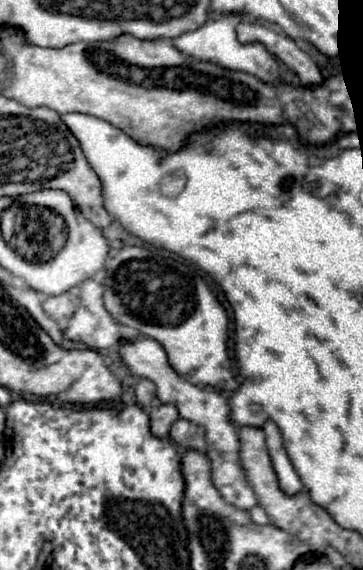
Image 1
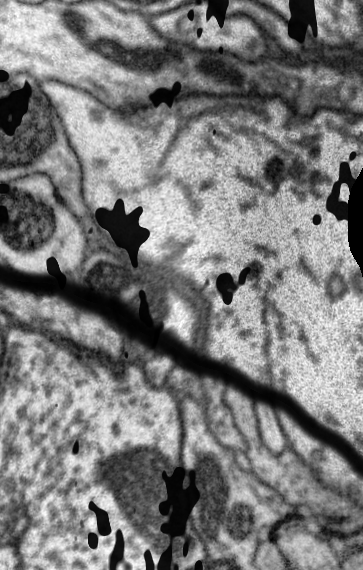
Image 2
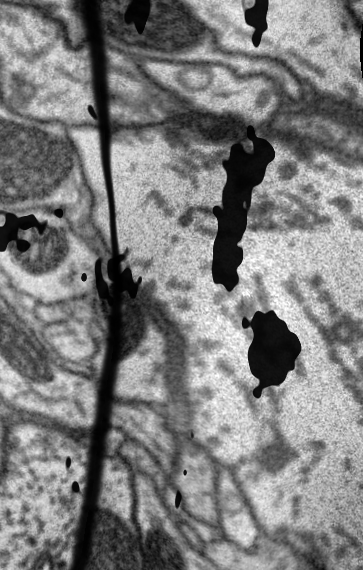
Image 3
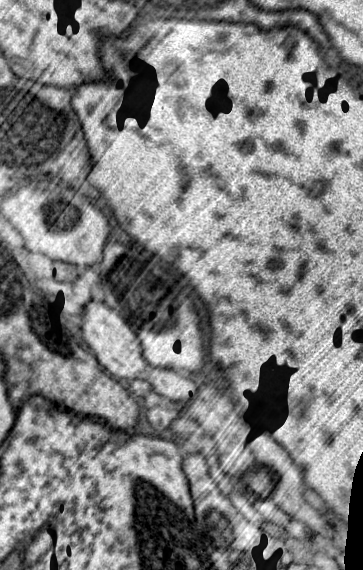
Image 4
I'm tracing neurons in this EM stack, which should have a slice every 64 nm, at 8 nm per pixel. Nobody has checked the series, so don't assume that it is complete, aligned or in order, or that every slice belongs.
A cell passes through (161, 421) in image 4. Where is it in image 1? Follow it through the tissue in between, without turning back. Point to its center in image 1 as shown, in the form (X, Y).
(161, 419)

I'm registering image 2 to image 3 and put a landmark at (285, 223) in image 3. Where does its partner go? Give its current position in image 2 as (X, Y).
(290, 179)

